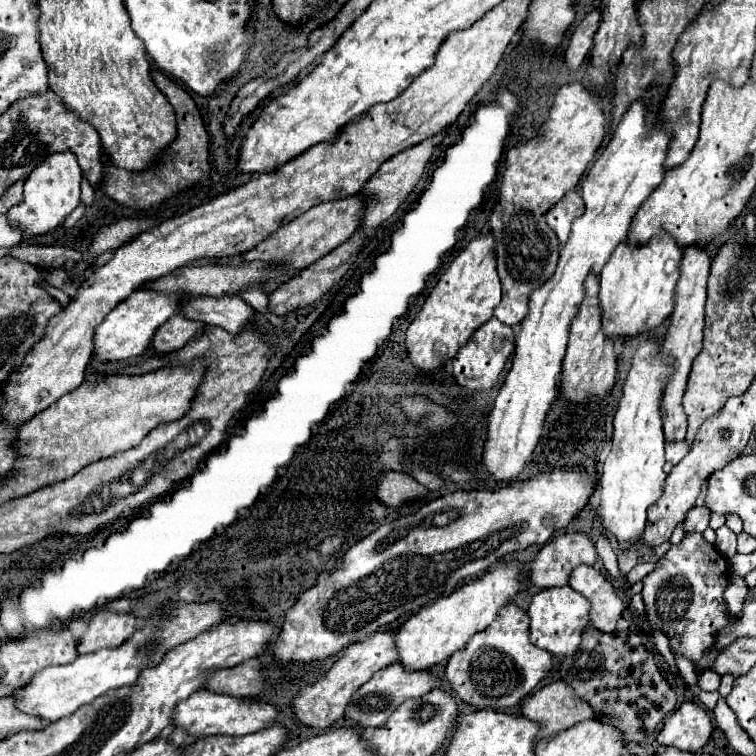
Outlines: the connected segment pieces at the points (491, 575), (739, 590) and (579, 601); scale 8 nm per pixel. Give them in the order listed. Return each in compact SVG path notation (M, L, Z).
M517 560L509 564L499 564L495 570L487 572L479 580L471 580L451 592L445 598L439 598L423 606L417 614L409 616L395 634L395 648L399 652L399 664L409 672L419 672L437 666L447 660L459 648L465 648L465 642L481 630L485 630L499 608L505 606L521 588L521 564Z
M732 576L729 579L729 583L723 596L730 613L737 616L742 612L748 587L744 579L740 576Z
M559 586L559 588L541 590L539 594L535 594L529 604L527 614L531 618L529 638L535 646L551 654L571 656L573 652L577 652L581 644L583 628L589 624L589 602L579 592L575 592L571 586Z

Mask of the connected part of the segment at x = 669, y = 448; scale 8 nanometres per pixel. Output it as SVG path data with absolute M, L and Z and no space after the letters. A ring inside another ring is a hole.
M665 442L665 456L667 462L681 462L681 458L689 452L689 446L685 442Z

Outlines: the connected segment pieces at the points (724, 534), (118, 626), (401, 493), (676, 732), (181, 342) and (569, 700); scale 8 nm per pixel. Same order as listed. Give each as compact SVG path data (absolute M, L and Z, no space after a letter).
M721 526L721 528L717 530L717 542L715 542L715 548L717 548L723 556L727 556L727 558L731 558L731 556L737 554L735 534L733 534L727 526Z
M97 612L89 620L87 632L77 640L77 652L97 652L101 648L117 648L135 632L135 616L133 614L113 614L113 612Z
M389 472L383 480L379 480L379 496L389 506L401 506L401 502L407 502L407 498L425 496L427 488L415 482L405 472Z
M683 702L665 718L663 730L657 734L657 742L679 750L699 752L707 744L711 732L713 724L709 714L695 702Z
M177 314L171 316L157 332L155 332L155 340L151 342L153 350L159 354L167 354L167 352L175 352L181 350L195 334L199 334L205 328L203 322L193 322L187 320L185 316Z
M559 680L527 696L521 704L521 716L539 724L539 734L535 740L541 740L567 730L577 722L593 718L593 710L587 702L573 694L569 684Z

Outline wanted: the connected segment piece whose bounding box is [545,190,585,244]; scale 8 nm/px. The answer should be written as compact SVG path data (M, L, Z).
M569 192L565 194L555 206L551 206L551 210L547 212L547 224L555 230L557 238L561 244L567 242L569 238L569 230L571 230L571 224L575 218L579 218L585 210L585 204L583 204L583 198L579 192Z

